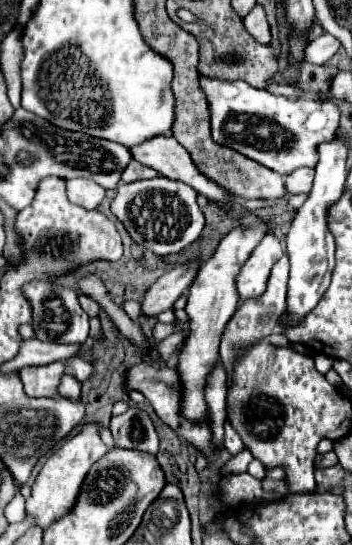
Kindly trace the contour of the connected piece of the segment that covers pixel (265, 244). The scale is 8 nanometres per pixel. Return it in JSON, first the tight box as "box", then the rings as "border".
{"box":[236,233,284,301],"border":[[[268,233],[262,239],[262,243],[252,251],[250,259],[246,261],[236,279],[240,301],[262,295],[262,291],[266,289],[266,279],[270,275],[270,269],[282,255],[284,249],[280,239],[276,237],[276,233]]]}

